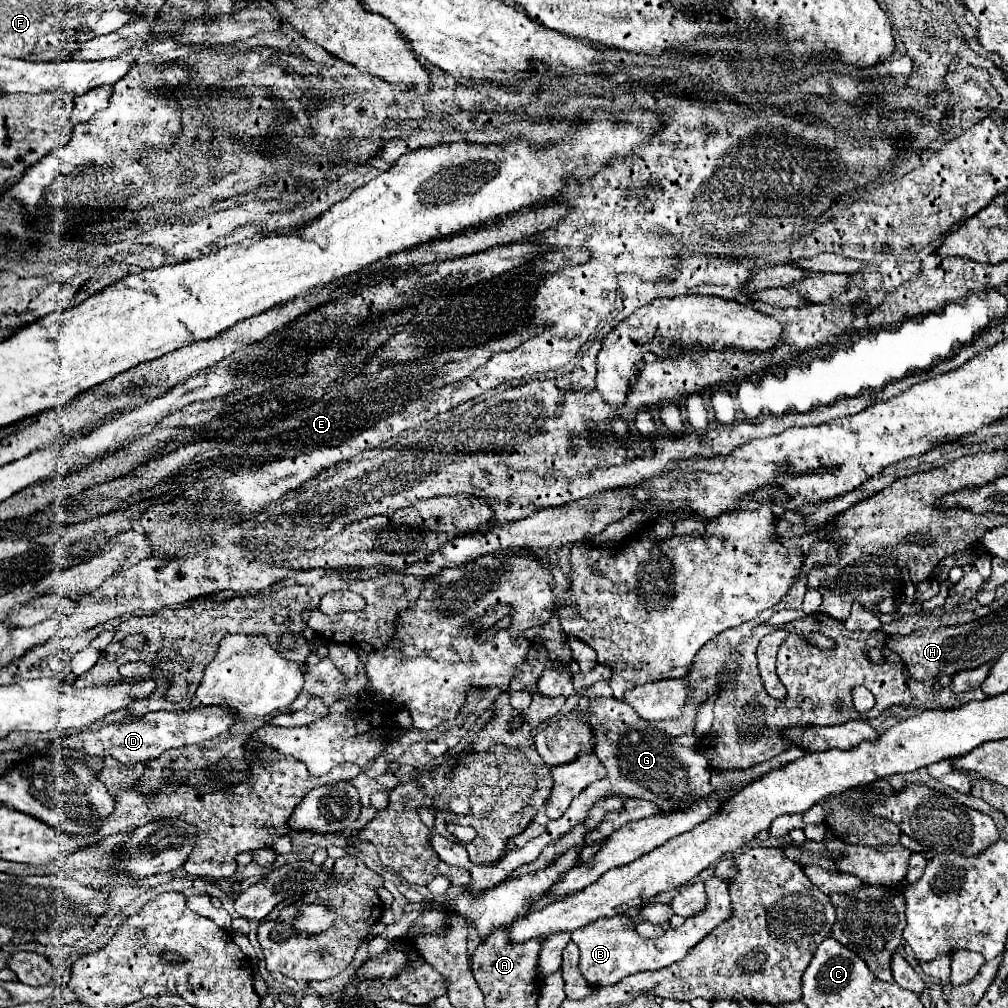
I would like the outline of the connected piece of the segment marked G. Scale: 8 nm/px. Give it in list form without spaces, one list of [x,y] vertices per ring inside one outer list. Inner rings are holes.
[[[580,698],[580,702],[574,706],[574,712],[582,720],[590,720],[588,724],[592,724],[592,736],[596,740],[594,752],[606,766],[608,774],[606,778],[584,788],[572,800],[562,818],[548,824],[548,832],[554,836],[554,840],[586,822],[590,808],[608,796],[636,796],[654,802],[662,812],[672,812],[676,808],[688,808],[692,800],[708,798],[708,794],[713,791],[710,786],[712,768],[708,768],[708,760],[704,760],[704,756],[700,756],[700,752],[694,748],[680,746],[656,724],[640,718],[632,706],[616,698]]]

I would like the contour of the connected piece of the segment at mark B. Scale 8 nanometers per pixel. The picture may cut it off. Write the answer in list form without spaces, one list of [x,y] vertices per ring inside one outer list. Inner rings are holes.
[[[710,876],[706,880],[706,894],[708,894],[708,908],[692,918],[688,918],[678,928],[668,928],[658,940],[646,940],[638,936],[634,928],[628,928],[628,916],[614,916],[614,918],[602,918],[596,920],[584,928],[578,928],[572,932],[572,940],[580,948],[580,970],[584,978],[594,986],[612,986],[618,984],[624,976],[646,972],[646,970],[660,970],[664,966],[670,966],[686,956],[692,946],[696,946],[706,935],[708,935],[718,924],[728,920],[732,916],[732,900],[728,894],[728,884],[718,880],[716,876]]]

